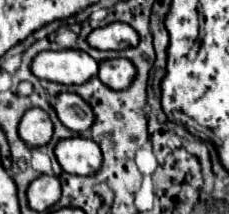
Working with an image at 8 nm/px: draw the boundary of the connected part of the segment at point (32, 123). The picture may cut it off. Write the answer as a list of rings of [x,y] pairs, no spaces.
[[[29,109],[19,123],[19,137],[31,147],[43,147],[53,137],[53,123],[43,109]]]

